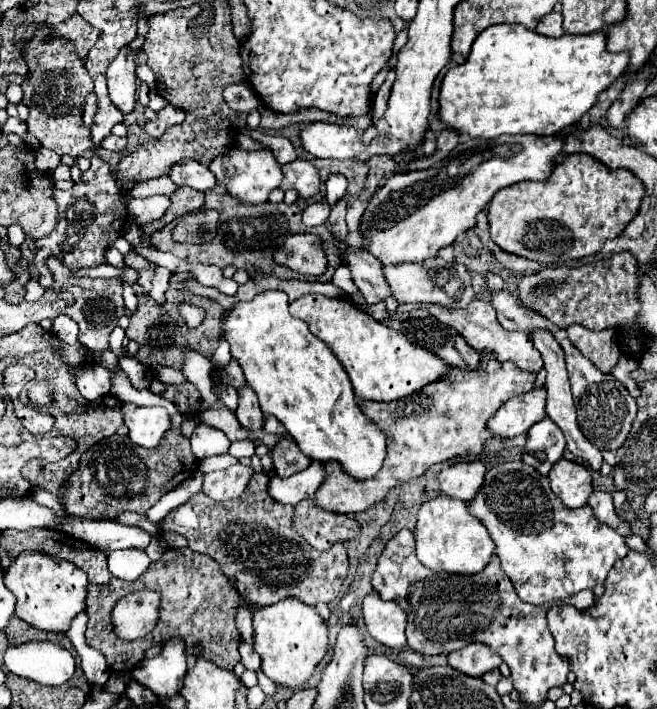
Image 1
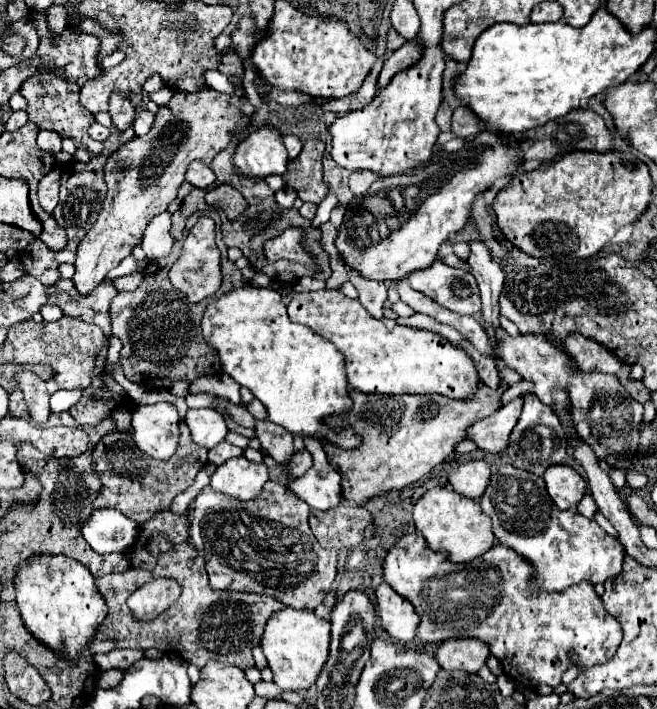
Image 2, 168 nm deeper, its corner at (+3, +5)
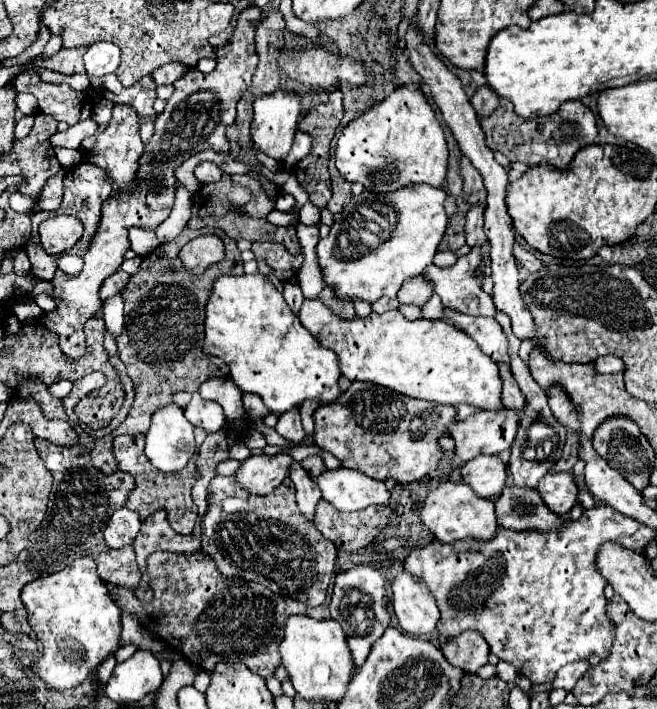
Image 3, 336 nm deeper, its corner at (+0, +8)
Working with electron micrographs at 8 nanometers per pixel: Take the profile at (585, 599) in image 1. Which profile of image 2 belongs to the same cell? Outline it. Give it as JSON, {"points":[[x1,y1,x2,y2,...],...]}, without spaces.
{"points":[[404,535,390,551,388,561,384,561,384,579,398,593,404,595,422,617,418,627,418,639,424,643,444,643,452,637,476,637,490,647,490,653,502,663,506,677,516,685,538,687,542,683,556,687,564,671,570,665,592,667,606,663,614,657,620,641,622,627,620,623,604,609,602,599,596,595,592,583,582,581,578,585,566,587,564,591,544,591,534,587,532,573,528,573,530,561,520,557,506,545,494,545,480,559,488,563,488,569,476,567,476,563,454,565,450,569,450,561,446,553,432,551,422,535]]}

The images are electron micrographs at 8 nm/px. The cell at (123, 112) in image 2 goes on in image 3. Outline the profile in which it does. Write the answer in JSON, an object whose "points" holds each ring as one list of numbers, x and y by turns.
{"points":[[115,104,113,118,107,124,107,130,97,136,97,144,93,148,93,156,87,156,85,160,91,164,97,164,107,170,109,180,113,188,135,188,135,172,137,172,137,160,143,152,143,142,139,138,139,114,125,104]]}

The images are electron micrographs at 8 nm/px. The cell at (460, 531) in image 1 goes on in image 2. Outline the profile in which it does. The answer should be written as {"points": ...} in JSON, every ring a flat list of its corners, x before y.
{"points":[[446,487,428,489,414,505,414,525,416,531,424,535,430,549,446,551,454,563,468,563,480,557,494,545,494,533,490,527,490,517,480,509,480,503,458,495]]}

